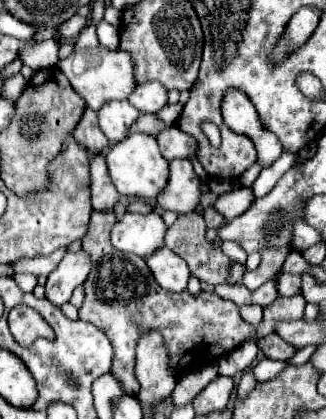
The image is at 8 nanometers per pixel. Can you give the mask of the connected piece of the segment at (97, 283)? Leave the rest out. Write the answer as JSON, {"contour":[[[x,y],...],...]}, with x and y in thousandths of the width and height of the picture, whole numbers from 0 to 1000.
{"contour":[[[347,499],[291,504],[279,508],[273,551],[255,566],[255,594],[279,609],[285,642],[267,661],[261,680],[261,718],[242,733],[242,761],[273,766],[298,776],[322,800],[334,804],[353,852],[347,852],[347,881],[340,890],[377,914],[377,924],[396,938],[426,938],[426,909],[414,905],[414,823],[420,809],[445,790],[494,790],[506,804],[506,823],[518,833],[525,876],[543,895],[598,881],[617,881],[660,862],[672,847],[702,842],[758,804],[788,790],[794,804],[844,795],[844,771],[856,766],[899,766],[923,757],[936,737],[936,714],[923,704],[905,709],[850,709],[837,728],[813,733],[813,761],[794,780],[776,780],[752,771],[733,752],[733,733],[715,718],[678,714],[660,699],[617,695],[604,709],[592,709],[580,695],[525,699],[482,680],[469,652],[457,647],[451,628],[420,609],[383,609],[359,594],[347,594],[334,575],[340,542],[353,537],[353,508]]]}

